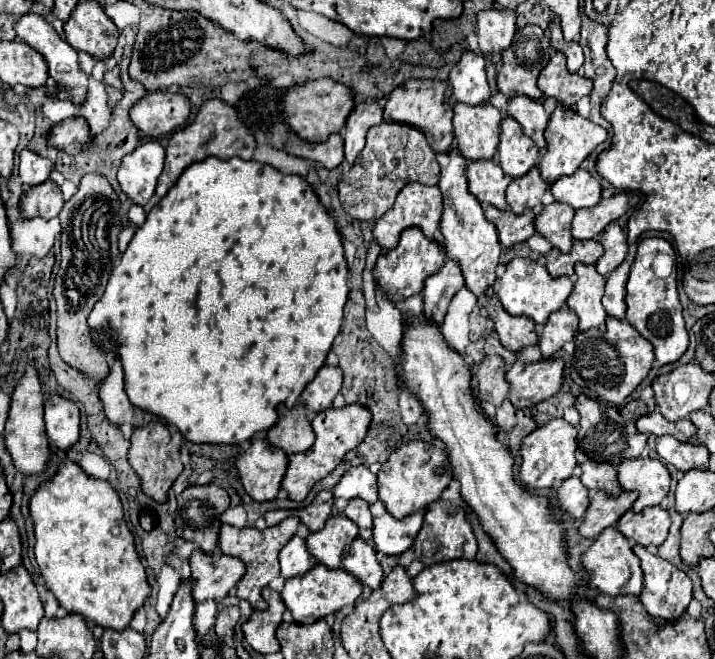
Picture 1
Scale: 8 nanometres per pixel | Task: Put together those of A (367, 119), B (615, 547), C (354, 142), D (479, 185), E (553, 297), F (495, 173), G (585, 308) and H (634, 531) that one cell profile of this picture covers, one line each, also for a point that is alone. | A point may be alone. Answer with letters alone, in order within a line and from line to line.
A C
B
D F
E
G
H

